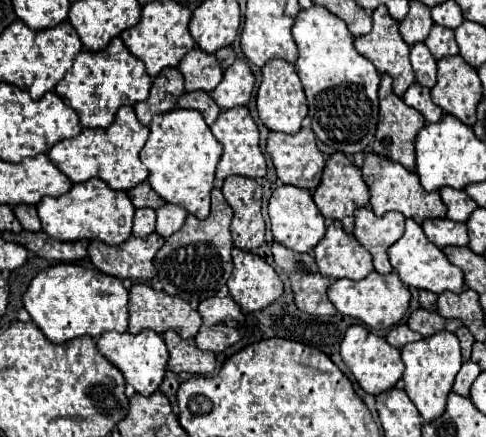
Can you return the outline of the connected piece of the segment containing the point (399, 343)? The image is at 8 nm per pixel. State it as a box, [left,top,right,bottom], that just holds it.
[385,325,421,349]

